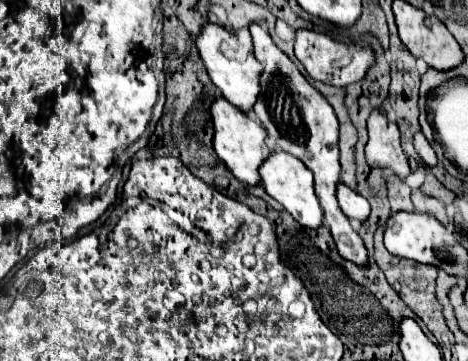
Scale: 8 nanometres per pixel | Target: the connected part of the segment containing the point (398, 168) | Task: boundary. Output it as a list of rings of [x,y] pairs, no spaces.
[[[374,110],[368,118],[366,160],[372,168],[390,168],[398,178],[410,176],[410,164],[400,146],[400,132],[396,122]]]

